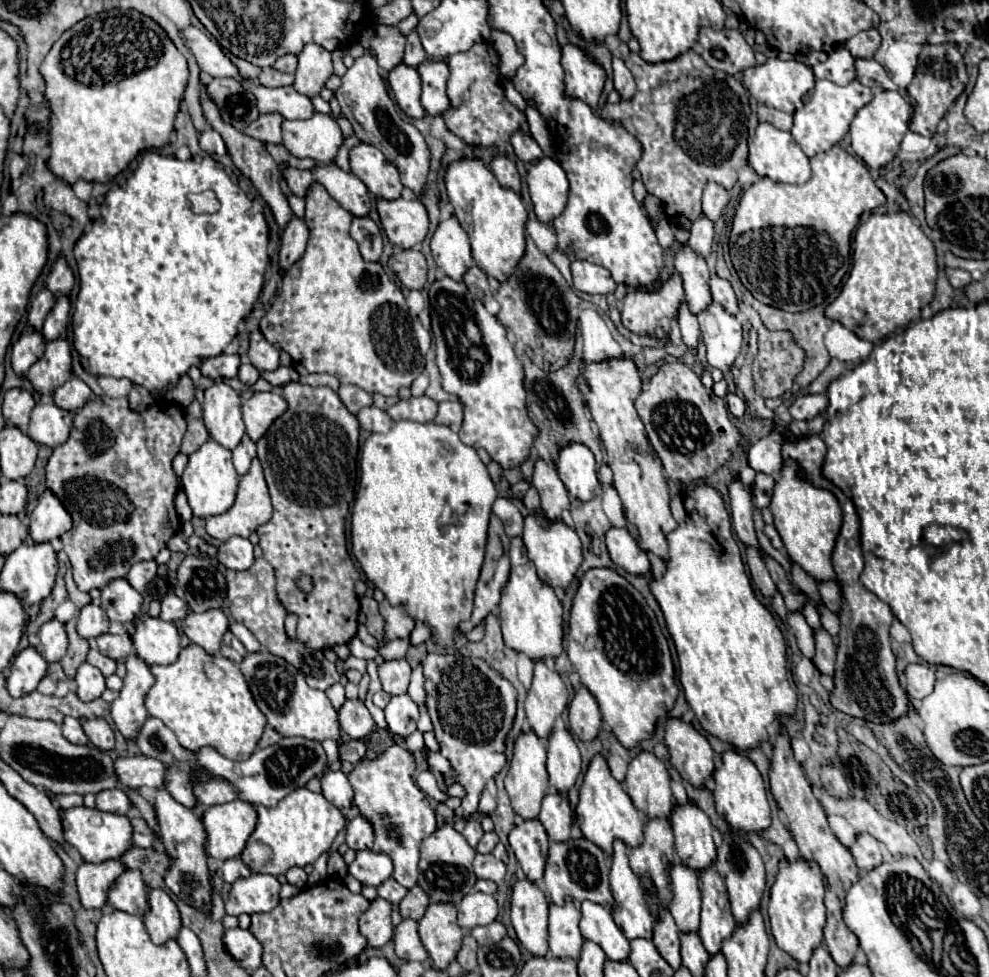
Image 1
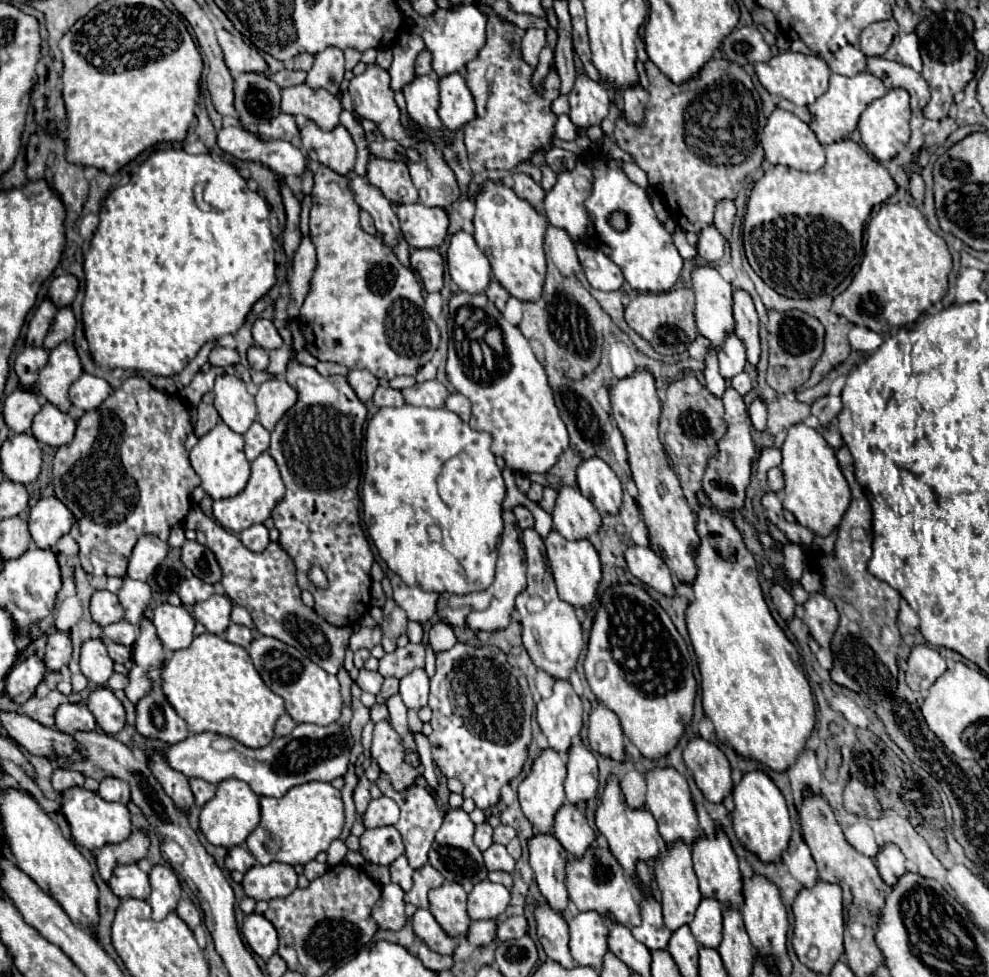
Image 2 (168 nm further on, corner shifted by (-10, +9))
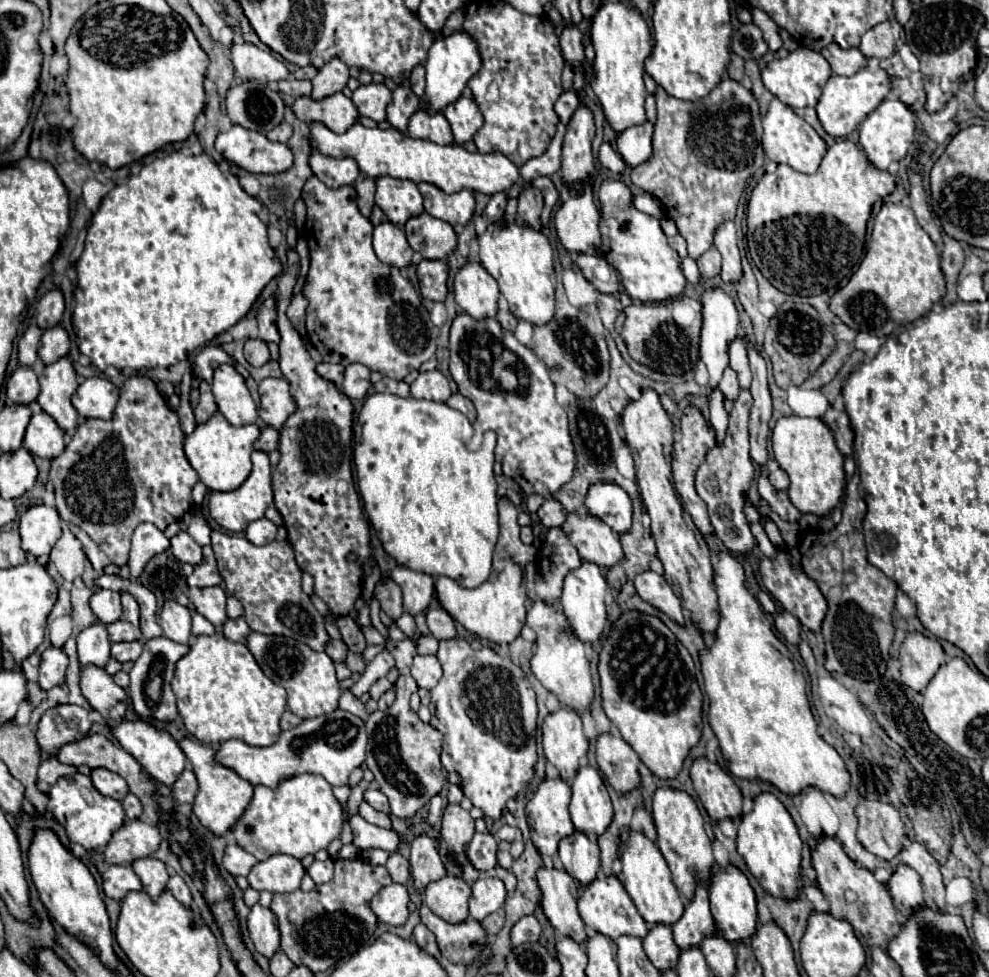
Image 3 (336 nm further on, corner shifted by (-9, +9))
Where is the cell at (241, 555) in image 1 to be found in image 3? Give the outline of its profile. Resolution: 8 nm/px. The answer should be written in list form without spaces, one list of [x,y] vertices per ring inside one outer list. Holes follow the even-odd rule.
[[[263,517],[263,519],[253,521],[253,523],[247,527],[245,535],[247,535],[247,539],[249,539],[251,543],[255,543],[255,545],[265,545],[265,543],[271,543],[271,541],[275,539],[275,535],[277,535],[277,525],[275,525],[273,521],[269,521],[267,517]]]

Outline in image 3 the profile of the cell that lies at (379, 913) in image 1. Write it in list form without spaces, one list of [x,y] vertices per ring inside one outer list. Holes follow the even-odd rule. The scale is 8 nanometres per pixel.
[[[391,883],[373,897],[371,909],[381,921],[389,925],[403,925],[409,915],[407,903],[409,903],[407,887],[401,883]]]

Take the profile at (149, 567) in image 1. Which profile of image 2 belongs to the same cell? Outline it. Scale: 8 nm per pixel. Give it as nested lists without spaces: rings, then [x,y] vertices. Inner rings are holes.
[[[152,535],[140,537],[140,541],[136,543],[132,557],[130,557],[128,577],[146,581],[154,573],[154,569],[166,559],[168,549],[170,549],[168,543],[160,541],[158,537],[152,537]]]

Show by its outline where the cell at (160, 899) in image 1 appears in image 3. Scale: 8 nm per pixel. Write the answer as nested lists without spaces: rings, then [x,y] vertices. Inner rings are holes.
[[[143,857],[143,859],[135,859],[131,863],[131,867],[137,873],[137,877],[141,879],[143,891],[147,891],[153,899],[159,897],[159,893],[165,889],[167,881],[169,881],[169,871],[167,871],[165,863],[155,857]]]

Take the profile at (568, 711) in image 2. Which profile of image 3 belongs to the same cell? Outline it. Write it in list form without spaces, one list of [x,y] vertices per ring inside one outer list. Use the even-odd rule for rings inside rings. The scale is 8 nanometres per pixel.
[[[567,707],[545,717],[543,723],[543,751],[551,765],[557,767],[563,781],[573,781],[581,761],[589,751],[589,743],[583,735],[581,717]]]

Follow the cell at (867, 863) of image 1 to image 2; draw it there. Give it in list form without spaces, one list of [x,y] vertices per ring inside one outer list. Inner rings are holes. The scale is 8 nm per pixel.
[[[884,843],[878,851],[878,855],[874,857],[874,863],[876,863],[876,869],[880,873],[880,877],[892,885],[898,881],[900,875],[906,873],[906,867],[904,867],[904,855],[902,851],[892,845],[892,843]]]

